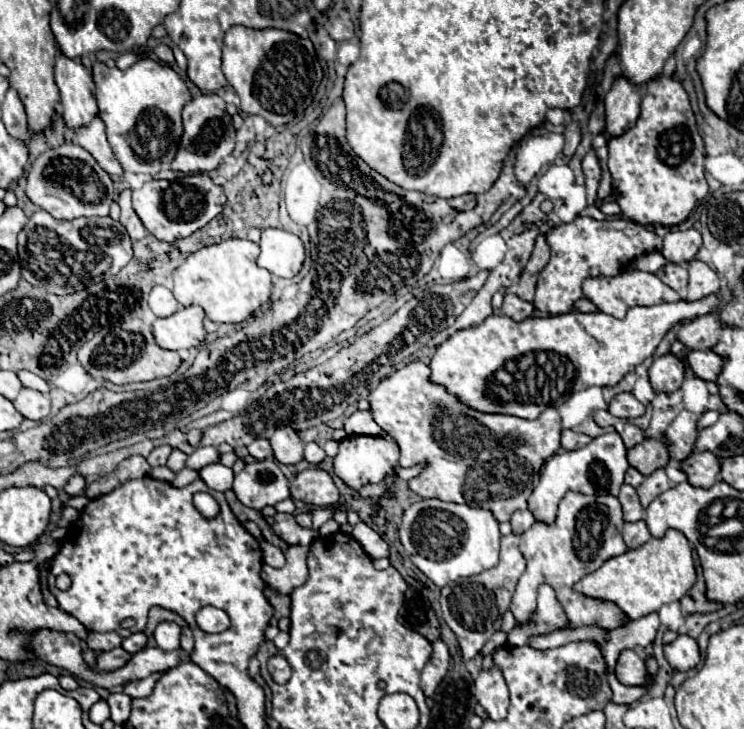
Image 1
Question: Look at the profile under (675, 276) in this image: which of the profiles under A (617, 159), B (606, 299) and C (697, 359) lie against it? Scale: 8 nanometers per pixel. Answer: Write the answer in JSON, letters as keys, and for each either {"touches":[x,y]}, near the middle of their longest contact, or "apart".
{"A":"apart","B":{"touches":[666,284]},"C":"apart"}

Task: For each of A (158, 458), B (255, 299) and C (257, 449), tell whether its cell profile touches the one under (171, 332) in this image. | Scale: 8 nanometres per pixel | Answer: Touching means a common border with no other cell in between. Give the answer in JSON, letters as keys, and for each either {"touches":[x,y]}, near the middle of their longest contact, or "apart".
{"A":"apart","B":{"touches":[196,305]},"C":"apart"}

